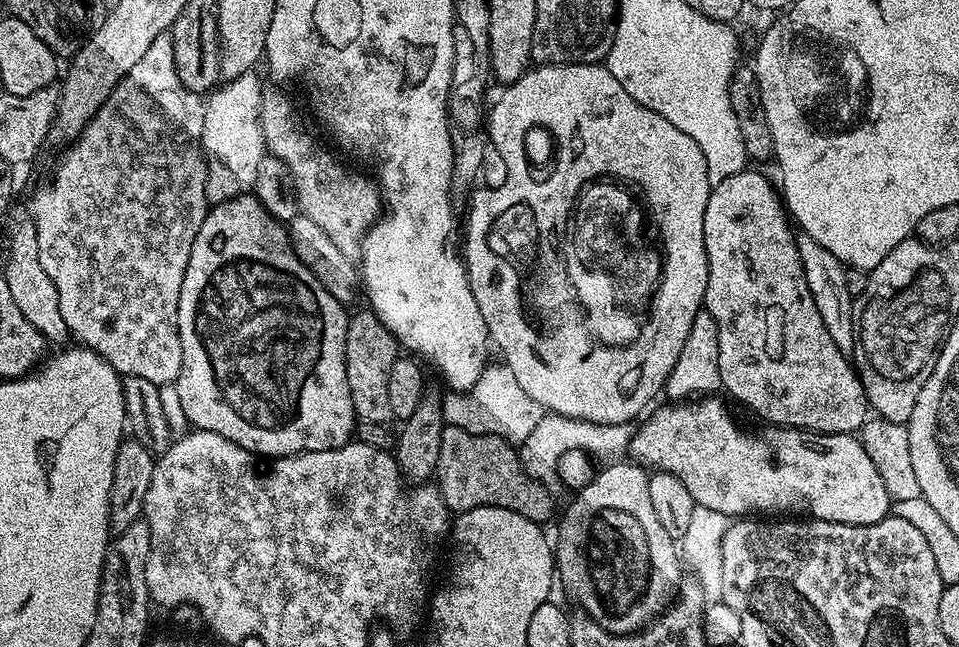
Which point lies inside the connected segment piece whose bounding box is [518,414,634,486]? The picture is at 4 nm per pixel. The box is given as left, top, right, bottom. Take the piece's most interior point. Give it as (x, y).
(540, 454)

